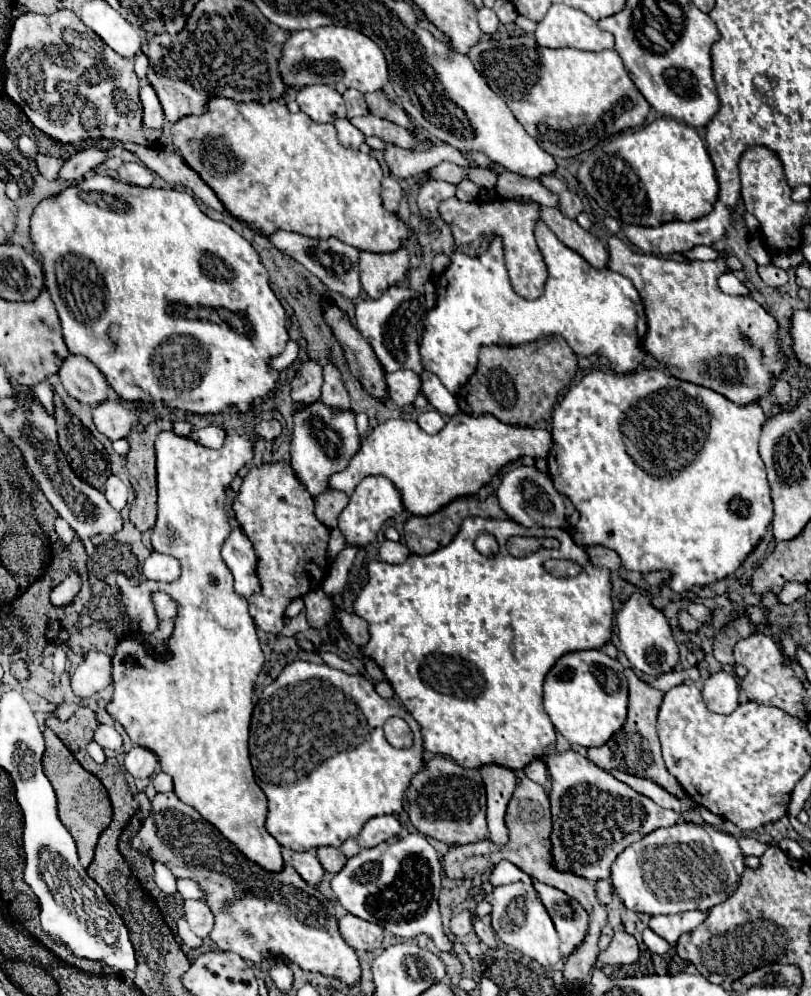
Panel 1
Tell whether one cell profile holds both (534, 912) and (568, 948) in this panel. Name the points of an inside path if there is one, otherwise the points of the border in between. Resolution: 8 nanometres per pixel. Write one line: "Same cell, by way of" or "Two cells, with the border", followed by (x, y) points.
Two cells, with the border (533, 883), (535, 891), (537, 891), (543, 905), (546, 907), (547, 913), (551, 916), (551, 921), (553, 921), (560, 939), (561, 953), (565, 957)

